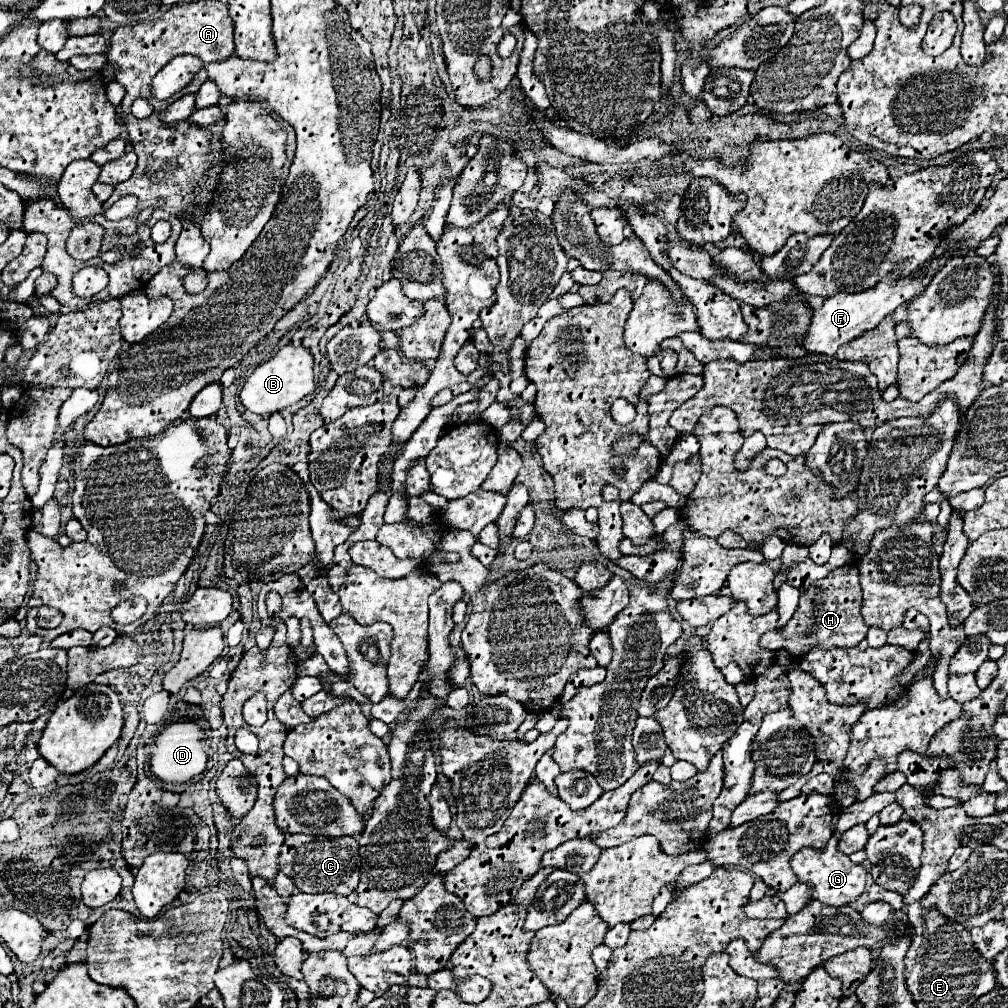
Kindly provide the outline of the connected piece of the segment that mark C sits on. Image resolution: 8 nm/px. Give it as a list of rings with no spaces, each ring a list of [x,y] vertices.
[[[289,834],[281,848],[281,872],[287,874],[293,884],[307,894],[323,894],[333,892],[341,896],[349,896],[359,884],[359,844],[355,838],[325,838],[325,836],[305,836],[305,834]]]

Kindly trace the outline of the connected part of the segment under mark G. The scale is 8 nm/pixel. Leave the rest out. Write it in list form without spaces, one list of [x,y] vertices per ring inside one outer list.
[[[833,832],[831,840],[827,842],[827,846],[823,850],[815,850],[815,848],[801,848],[791,860],[791,870],[795,872],[799,882],[805,882],[813,888],[811,892],[811,900],[819,900],[827,906],[845,906],[855,902],[863,892],[865,892],[865,880],[867,880],[867,870],[859,864],[853,864],[849,860],[849,856],[841,854],[837,850],[837,840],[839,840],[839,832]]]

